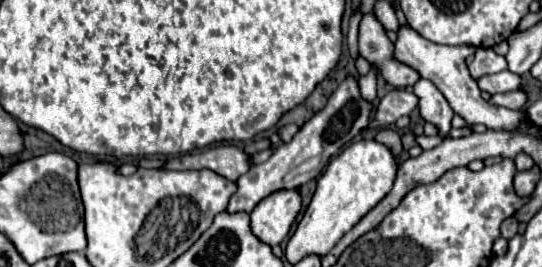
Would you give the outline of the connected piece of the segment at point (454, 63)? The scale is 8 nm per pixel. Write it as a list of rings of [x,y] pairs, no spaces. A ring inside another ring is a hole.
[[[400,24],[398,40],[394,42],[394,60],[414,68],[422,78],[430,80],[444,94],[444,98],[448,100],[452,110],[468,122],[468,126],[484,124],[490,130],[518,128],[518,124],[522,124],[522,112],[510,112],[508,108],[494,106],[482,98],[478,84],[470,76],[468,66],[466,66],[466,58],[470,54],[474,54],[474,50],[476,50],[474,46],[440,46],[440,44],[434,44],[434,42],[422,38],[414,28]]]

